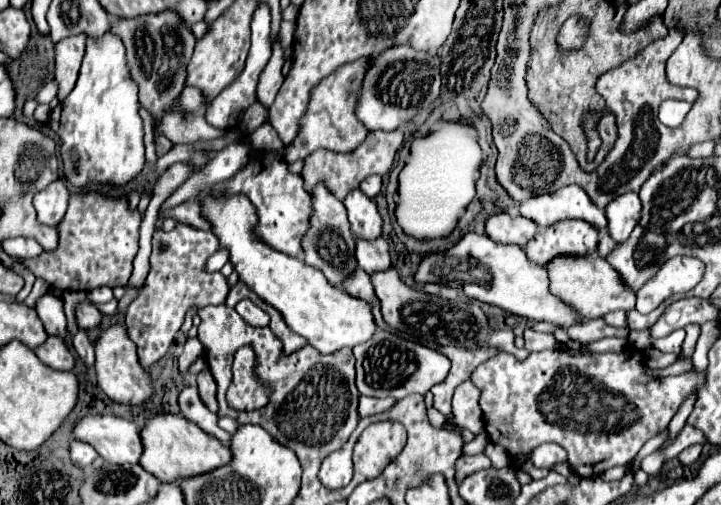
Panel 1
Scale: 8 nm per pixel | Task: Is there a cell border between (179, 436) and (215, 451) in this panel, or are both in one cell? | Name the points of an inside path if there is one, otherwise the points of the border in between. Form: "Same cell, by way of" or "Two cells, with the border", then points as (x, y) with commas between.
Same cell, by way of (199, 445)

